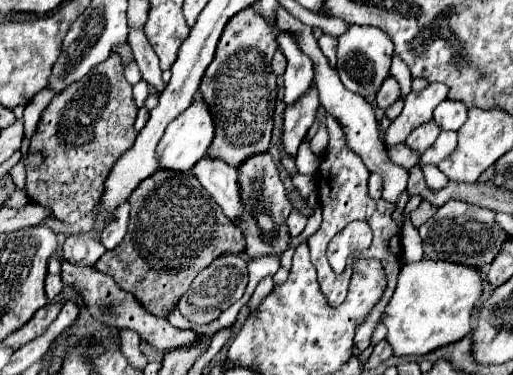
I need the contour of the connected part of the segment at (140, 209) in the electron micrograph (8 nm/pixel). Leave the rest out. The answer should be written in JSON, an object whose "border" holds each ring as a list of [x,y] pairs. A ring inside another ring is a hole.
{"border":[[[163,168],[157,170],[153,176],[143,180],[133,190],[133,194],[129,196],[129,204],[131,204],[131,220],[125,240],[117,248],[107,250],[95,262],[95,268],[99,272],[113,276],[119,288],[131,292],[155,316],[165,316],[171,310],[171,306],[179,300],[179,296],[187,292],[193,278],[219,254],[245,250],[245,238],[241,228],[235,226],[221,212],[219,204],[209,196],[209,192],[205,192],[199,180],[189,172],[171,172]]]}

